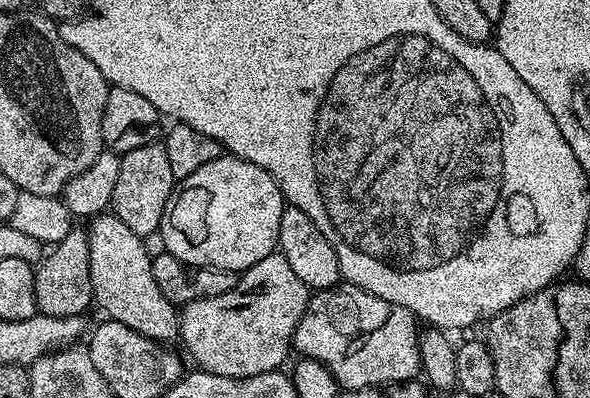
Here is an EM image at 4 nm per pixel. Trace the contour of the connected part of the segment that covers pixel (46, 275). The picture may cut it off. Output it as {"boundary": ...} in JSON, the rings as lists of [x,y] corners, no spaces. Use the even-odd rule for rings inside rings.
{"boundary":[[[74,229],[61,243],[55,244],[49,251],[52,252],[41,261],[40,267],[38,263],[35,268],[34,297],[37,312],[50,317],[83,316],[84,310],[94,303],[90,281],[89,232],[84,229],[82,231]]]}

